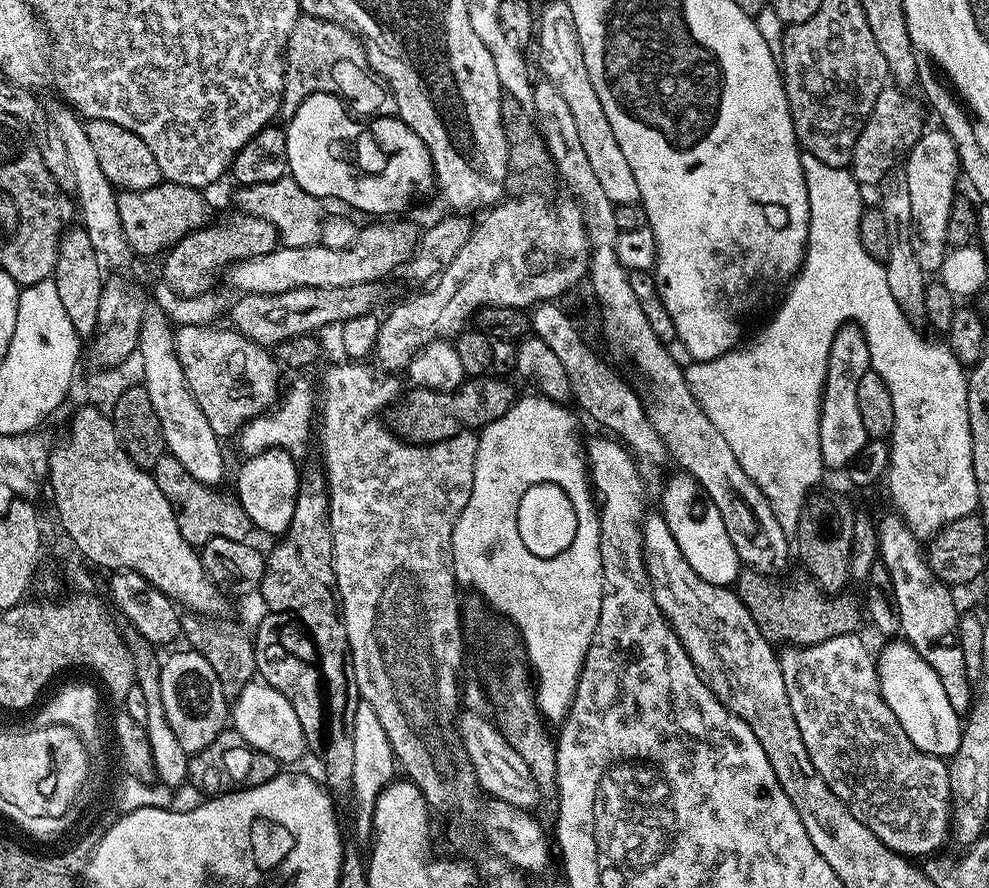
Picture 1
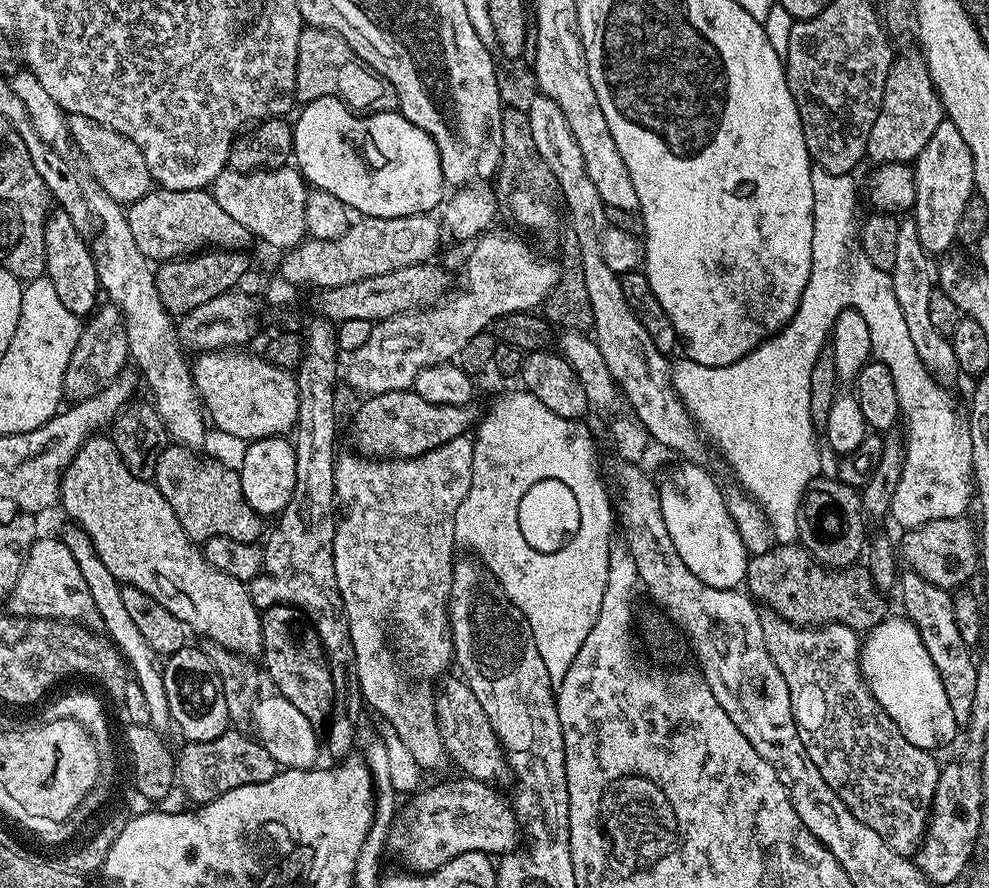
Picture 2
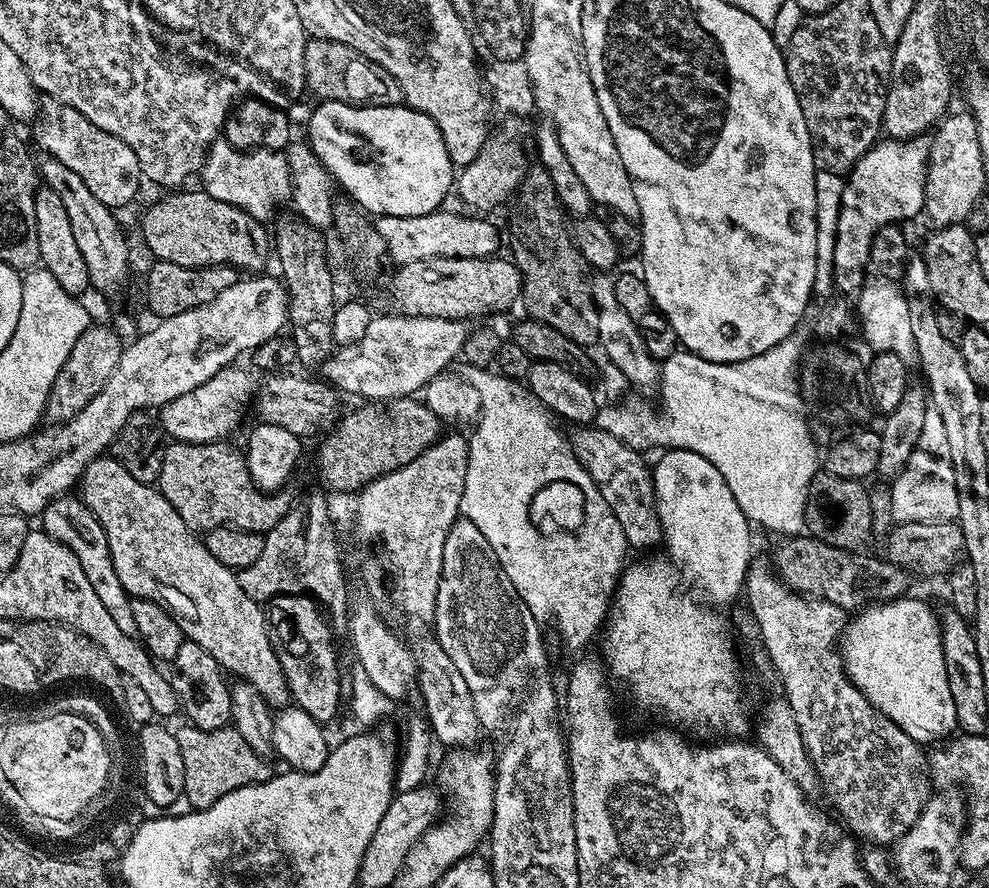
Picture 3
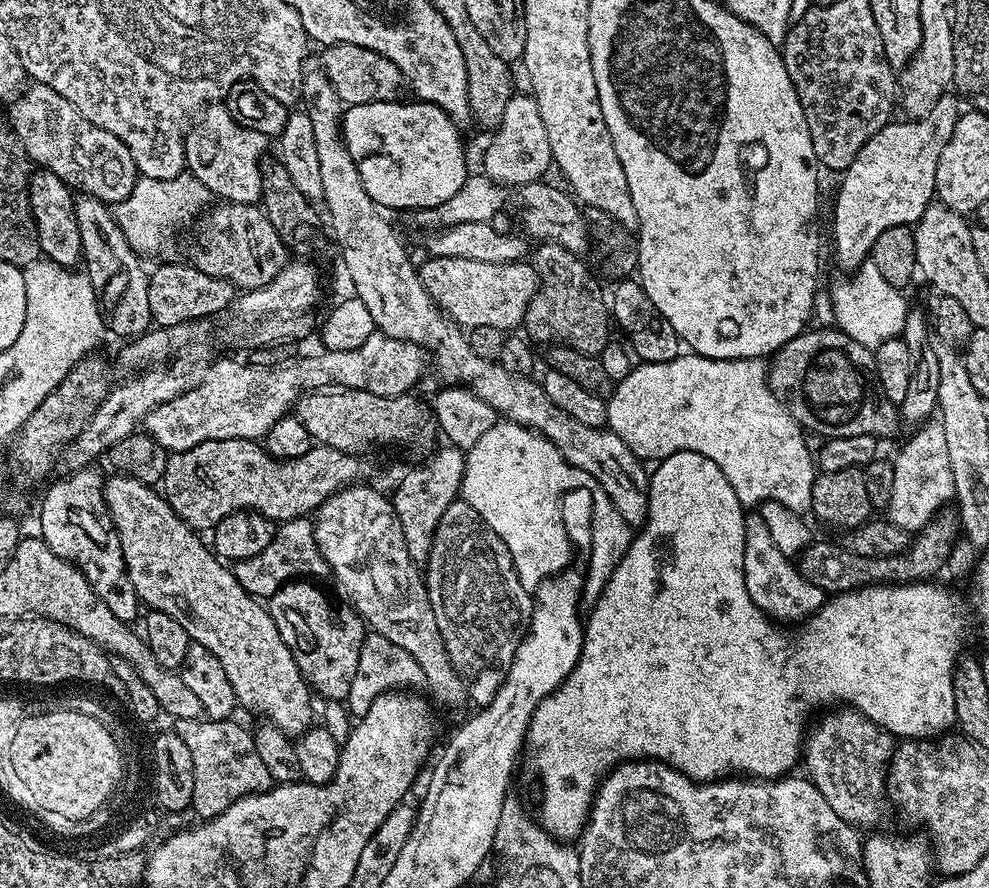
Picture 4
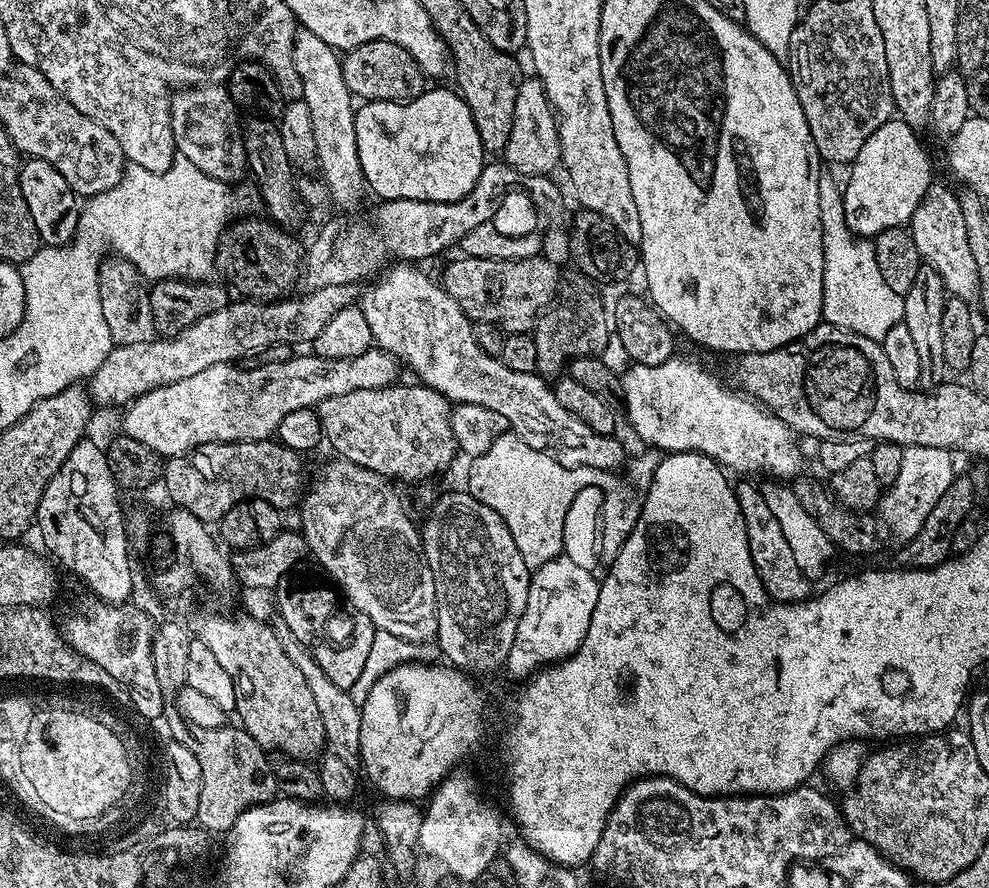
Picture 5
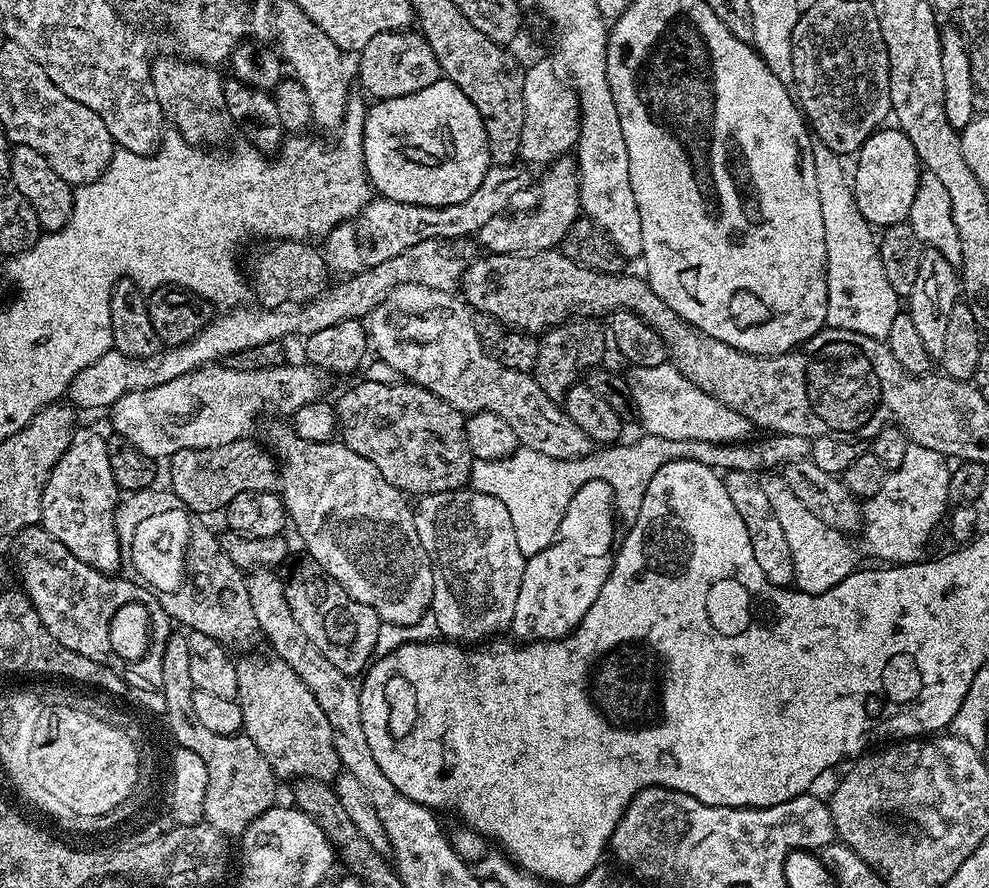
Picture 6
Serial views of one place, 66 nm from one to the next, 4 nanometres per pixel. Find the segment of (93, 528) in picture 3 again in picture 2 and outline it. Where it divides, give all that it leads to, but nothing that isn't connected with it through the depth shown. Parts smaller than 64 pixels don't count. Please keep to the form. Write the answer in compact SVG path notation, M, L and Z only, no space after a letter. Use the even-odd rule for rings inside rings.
M68 526L62 533L62 539L65 546L74 554L74 562L78 562L78 570L82 570L82 578L86 578L86 586L90 586L90 595L94 598L96 612L100 615L100 621L108 638L119 649L127 667L130 669L134 681L142 688L143 695L146 697L147 708L150 709L149 724L157 732L167 733L167 728L173 727L172 715L170 714L170 702L166 702L166 682L164 681L164 666L162 657L146 642L146 638L138 630L138 625L130 619L130 614L126 611L126 605L122 603L122 585L119 580L106 570L102 564L102 558L94 550L94 542L90 542L83 530L78 526Z

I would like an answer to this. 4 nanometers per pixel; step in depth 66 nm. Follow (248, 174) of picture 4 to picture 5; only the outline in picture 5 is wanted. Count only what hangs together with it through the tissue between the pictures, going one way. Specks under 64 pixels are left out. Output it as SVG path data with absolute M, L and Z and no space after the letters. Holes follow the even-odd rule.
M188 86L171 93L170 118L172 119L172 137L176 151L184 156L202 174L218 178L222 182L235 185L236 180L246 176L248 159L244 149L244 134L241 121L236 121L238 106L232 100L224 86Z

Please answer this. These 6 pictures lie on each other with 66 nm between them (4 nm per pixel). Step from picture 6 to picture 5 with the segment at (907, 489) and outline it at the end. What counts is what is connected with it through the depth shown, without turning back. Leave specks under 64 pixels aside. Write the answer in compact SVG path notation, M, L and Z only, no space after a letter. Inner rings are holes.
M904 448L902 458L902 471L898 478L892 483L891 488L881 495L878 505L878 516L885 529L892 532L900 539L900 542L907 542L922 530L926 522L926 514L934 510L934 502L946 494L950 482L954 478L952 472L953 453L946 448Z

